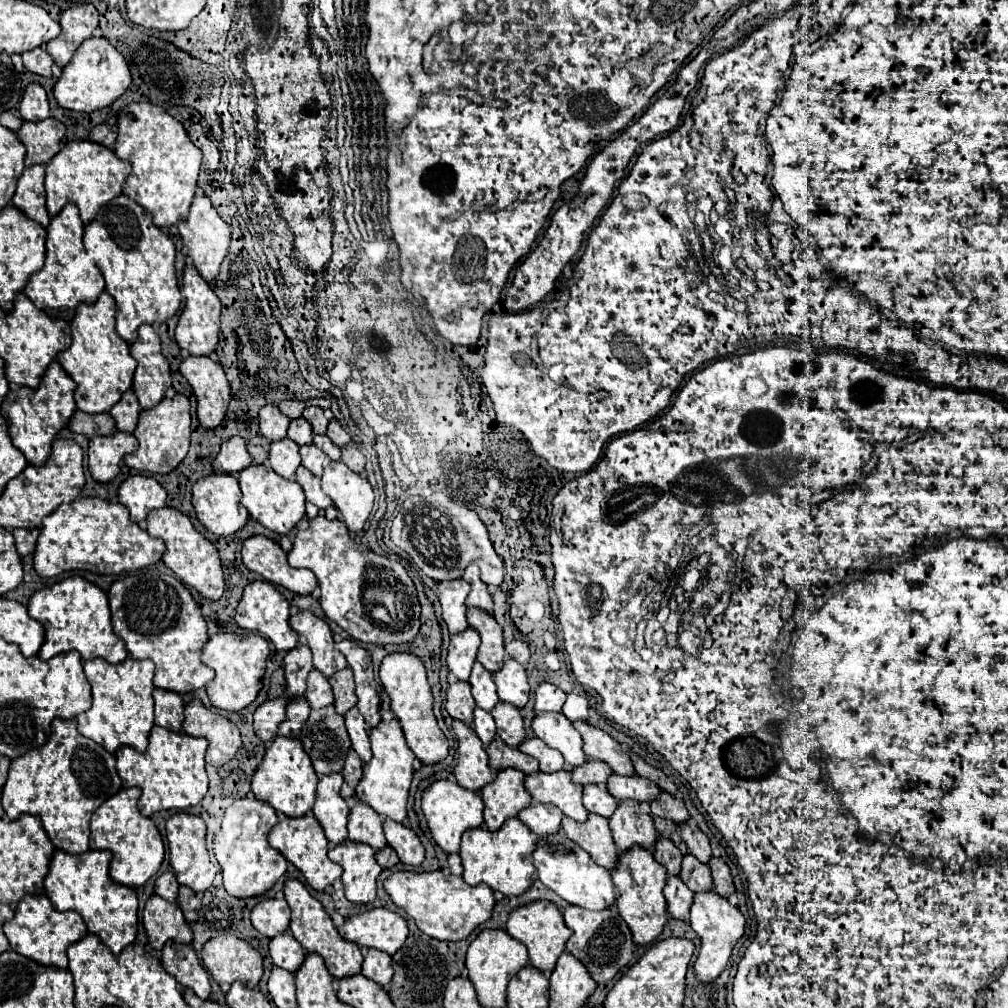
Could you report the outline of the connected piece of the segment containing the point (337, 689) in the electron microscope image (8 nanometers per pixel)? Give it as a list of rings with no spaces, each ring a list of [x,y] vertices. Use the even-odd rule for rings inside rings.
[[[343,668],[337,674],[333,674],[329,678],[329,682],[331,682],[333,694],[335,694],[335,710],[337,710],[337,714],[345,714],[351,706],[357,704],[353,670],[351,668]]]

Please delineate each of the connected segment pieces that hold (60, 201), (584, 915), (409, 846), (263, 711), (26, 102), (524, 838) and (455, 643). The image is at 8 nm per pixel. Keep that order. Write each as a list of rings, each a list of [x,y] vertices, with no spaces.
[[[73,140],[67,142],[59,154],[53,156],[53,160],[47,164],[47,178],[45,178],[45,190],[47,190],[47,212],[53,218],[67,202],[77,204],[81,212],[83,224],[89,224],[97,210],[109,202],[111,198],[121,194],[121,186],[125,178],[129,176],[129,162],[117,158],[117,154],[97,142],[91,140]]]
[[[569,904],[567,908],[563,908],[563,918],[567,928],[573,930],[573,936],[567,940],[567,952],[571,952],[587,966],[591,978],[597,984],[611,982],[631,962],[633,946],[635,946],[633,936],[627,922],[621,918],[615,906],[603,908],[599,912],[589,912],[581,906]]]
[[[385,818],[383,822],[383,830],[385,830],[385,838],[387,838],[387,844],[391,848],[395,848],[395,852],[399,854],[399,860],[403,864],[409,864],[409,866],[419,866],[425,858],[425,848],[423,844],[419,842],[417,834],[401,824],[401,822],[393,822],[391,818]]]
[[[275,698],[275,700],[267,700],[263,702],[257,710],[255,710],[255,734],[263,740],[269,742],[277,736],[277,726],[279,722],[285,718],[285,698]]]
[[[33,82],[25,88],[19,112],[21,112],[23,120],[37,122],[37,120],[49,118],[49,100],[47,100],[47,94],[41,84]]]
[[[507,818],[505,824],[491,832],[487,828],[473,828],[463,834],[461,840],[461,858],[463,858],[463,880],[467,884],[489,884],[493,890],[499,890],[505,896],[523,894],[533,882],[533,858],[531,850],[537,842],[537,836],[519,818]]]
[[[473,626],[459,634],[451,634],[451,644],[447,652],[447,666],[457,680],[469,680],[471,666],[479,648],[479,634]]]

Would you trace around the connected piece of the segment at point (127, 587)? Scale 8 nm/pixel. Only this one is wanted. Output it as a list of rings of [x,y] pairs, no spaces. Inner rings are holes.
[[[143,568],[137,572],[125,574],[119,580],[115,580],[113,586],[109,588],[109,606],[111,606],[113,630],[117,632],[117,636],[125,640],[125,646],[131,658],[137,658],[137,660],[149,658],[155,662],[153,684],[157,688],[185,694],[185,692],[203,688],[213,680],[213,670],[201,662],[201,648],[209,638],[207,624],[201,616],[201,608],[197,606],[189,590],[177,578],[169,574],[161,574],[155,568]]]

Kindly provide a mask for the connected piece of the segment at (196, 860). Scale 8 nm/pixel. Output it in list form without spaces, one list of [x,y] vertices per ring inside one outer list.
[[[185,812],[173,814],[167,820],[167,840],[170,865],[175,870],[179,884],[189,886],[193,892],[205,892],[207,888],[211,888],[217,870],[215,870],[215,866],[209,858],[209,852],[207,852],[205,822],[199,816],[193,816],[193,814],[185,814]]]

